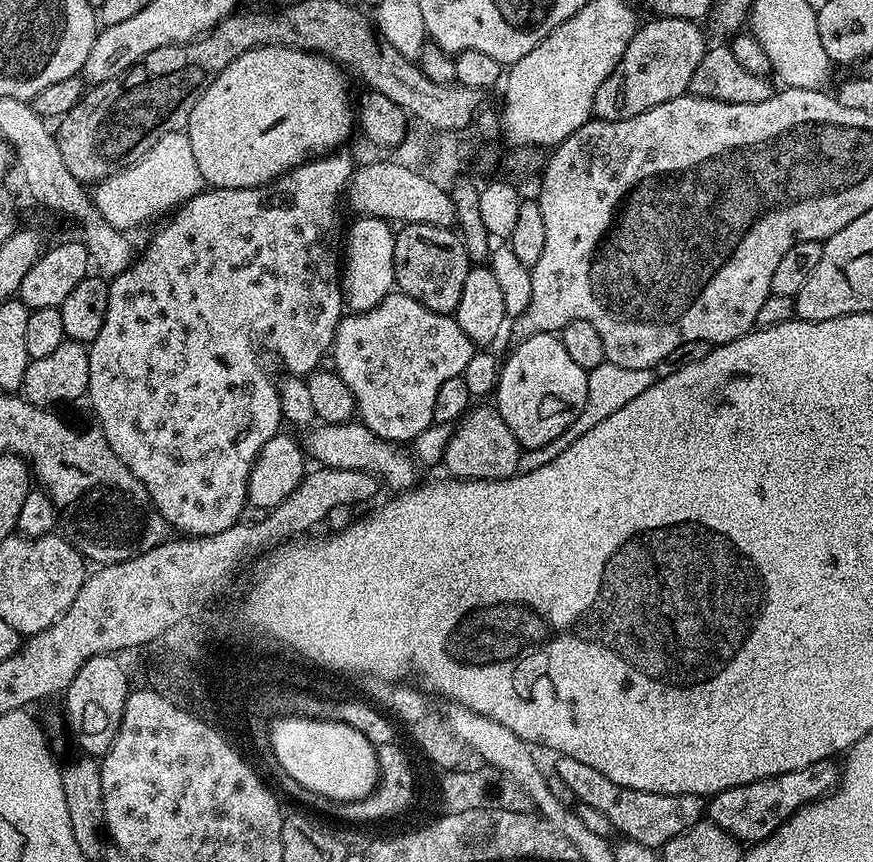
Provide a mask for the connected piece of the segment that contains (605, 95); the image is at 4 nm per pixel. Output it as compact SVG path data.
M662 16L649 19L649 24L641 23L637 27L634 38L626 46L626 54L614 66L610 78L598 86L598 94L594 94L592 115L598 120L625 120L634 118L634 114L642 114L654 106L662 106L662 102L670 102L674 98L685 95L689 91L690 78L694 78L694 70L698 70L698 62L702 62L706 51L704 32L695 20L683 20L673 16Z

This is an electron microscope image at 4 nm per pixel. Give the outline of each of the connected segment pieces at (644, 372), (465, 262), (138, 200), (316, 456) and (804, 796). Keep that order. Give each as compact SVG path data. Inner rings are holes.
M605 360L602 366L587 369L587 373L586 406L582 406L578 418L574 418L574 422L570 422L570 426L566 426L566 430L562 430L562 434L558 434L558 438L546 442L546 446L523 449L518 458L520 472L538 470L538 466L546 466L546 462L554 462L554 458L558 458L558 454L562 454L562 450L566 450L570 446L570 442L578 442L578 438L582 438L582 434L586 434L586 430L598 426L598 422L606 422L606 418L610 418L610 414L622 410L622 406L626 406L633 398L638 398L638 394L646 394L646 390L650 390L652 383L658 379L653 369L618 366L609 360Z
M406 224L396 232L394 242L395 287L404 295L422 302L430 310L447 316L455 313L470 261L464 243L452 228L429 224Z
M187 131L175 132L166 134L166 138L158 138L158 142L154 142L154 146L150 146L150 150L146 150L146 154L142 154L142 158L129 168L99 181L94 188L94 201L110 226L131 230L155 216L163 217L171 213L204 187L202 170L198 170L198 161L194 159Z
M359 422L347 424L317 423L309 427L302 436L302 447L309 461L326 468L341 468L342 470L366 471L389 484L392 490L407 490L417 487L417 461L407 447L401 446L395 440L378 438L374 430ZM406 448L406 449L404 449Z
M835 759L819 760L810 766L802 766L802 770L790 770L786 774L778 774L770 778L762 778L758 782L750 782L746 786L730 786L730 790L722 790L711 796L706 804L706 816L712 823L730 833L735 840L751 846L761 840L770 838L783 824L789 820L802 806L821 800L839 785L842 768Z

